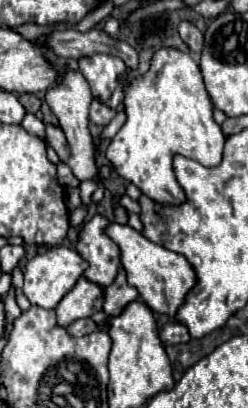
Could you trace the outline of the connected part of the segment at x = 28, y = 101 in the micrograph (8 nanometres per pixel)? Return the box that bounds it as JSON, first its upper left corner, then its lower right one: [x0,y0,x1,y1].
[18,93,40,113]

